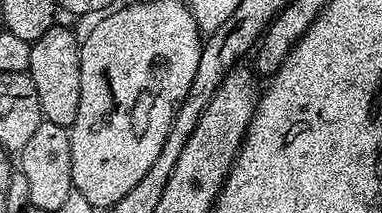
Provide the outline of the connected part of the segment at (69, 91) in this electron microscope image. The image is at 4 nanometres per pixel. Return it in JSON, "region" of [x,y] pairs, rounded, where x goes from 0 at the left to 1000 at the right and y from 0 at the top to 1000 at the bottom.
{"region":[[[139,117],[99,188],[81,197],[84,286],[73,347],[94,399],[118,573],[181,601],[209,512],[209,183],[173,127]]]}

